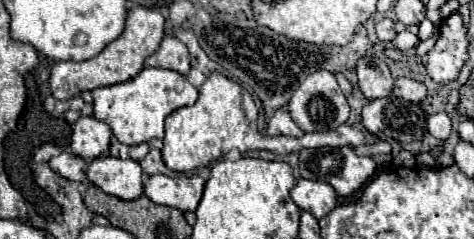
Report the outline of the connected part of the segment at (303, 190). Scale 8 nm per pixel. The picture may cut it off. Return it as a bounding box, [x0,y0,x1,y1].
[290,178,338,220]

